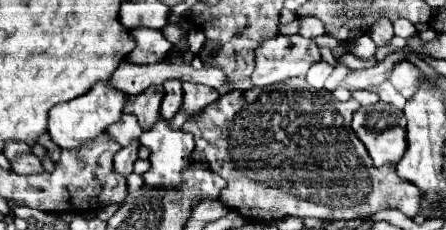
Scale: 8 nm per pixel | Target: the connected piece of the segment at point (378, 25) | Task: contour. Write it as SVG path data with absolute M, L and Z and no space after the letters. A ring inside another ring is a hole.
M379 19L369 30L368 35L378 47L385 46L394 36L392 23L386 19Z

